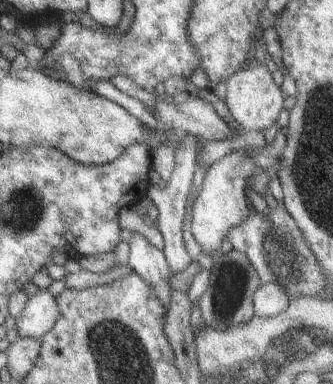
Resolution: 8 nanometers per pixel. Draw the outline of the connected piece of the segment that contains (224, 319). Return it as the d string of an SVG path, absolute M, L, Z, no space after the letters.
M230 248L230 250L213 260L210 285L198 297L200 320L208 329L218 329L218 327L230 329L230 327L236 327L240 323L251 320L254 317L254 305L252 305L254 291L263 285L260 277L253 271L248 257L236 249Z

